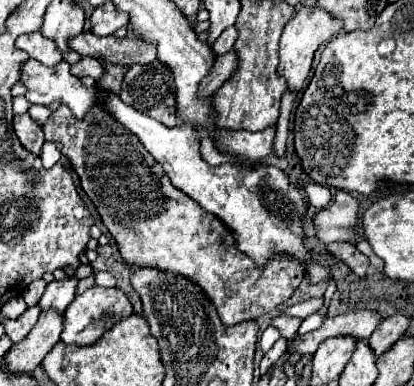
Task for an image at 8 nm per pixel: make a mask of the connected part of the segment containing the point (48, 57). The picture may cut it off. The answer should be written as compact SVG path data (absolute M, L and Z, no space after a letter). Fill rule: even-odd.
M40 31L20 35L16 39L16 47L26 51L30 59L36 59L44 65L56 65L58 61L62 61L60 49L56 47L56 43L44 35L40 35Z

